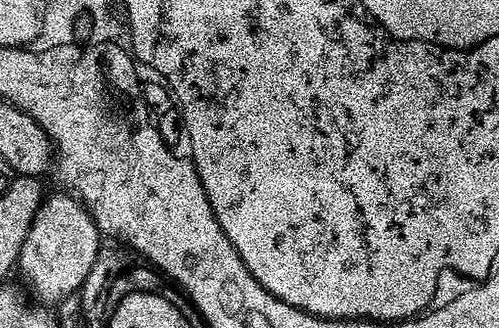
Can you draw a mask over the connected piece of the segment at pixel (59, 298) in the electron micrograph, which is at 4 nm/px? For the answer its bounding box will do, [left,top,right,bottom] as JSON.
[19,192,103,304]

